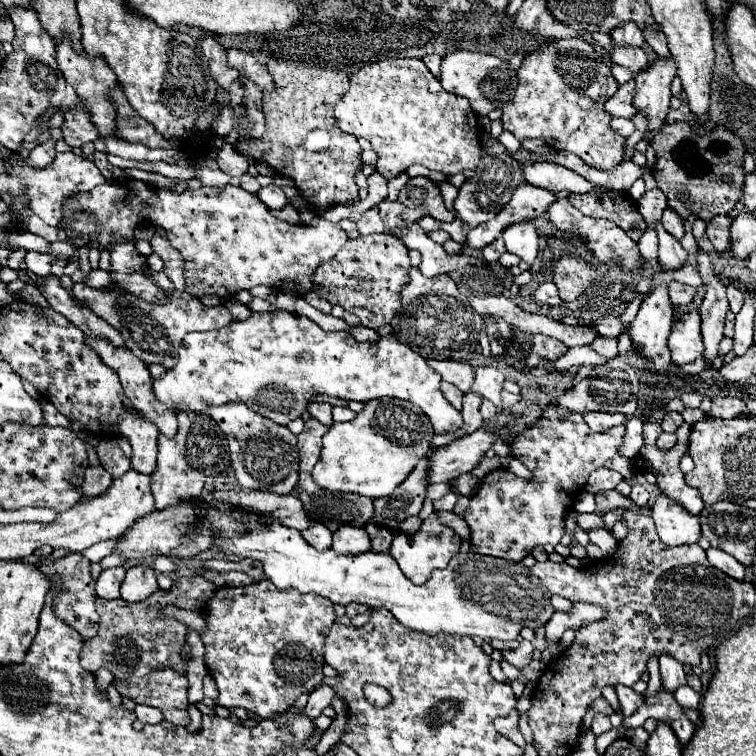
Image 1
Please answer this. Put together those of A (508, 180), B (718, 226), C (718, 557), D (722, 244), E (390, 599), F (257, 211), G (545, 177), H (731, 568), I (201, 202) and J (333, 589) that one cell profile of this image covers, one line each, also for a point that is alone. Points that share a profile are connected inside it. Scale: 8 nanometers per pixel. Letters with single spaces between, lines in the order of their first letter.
A
B D
C H
E J
F I
G

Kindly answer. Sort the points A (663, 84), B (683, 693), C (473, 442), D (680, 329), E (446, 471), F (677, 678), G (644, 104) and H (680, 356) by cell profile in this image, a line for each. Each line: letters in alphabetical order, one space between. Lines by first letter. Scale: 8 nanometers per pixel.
A G
B
C E
D H
F

